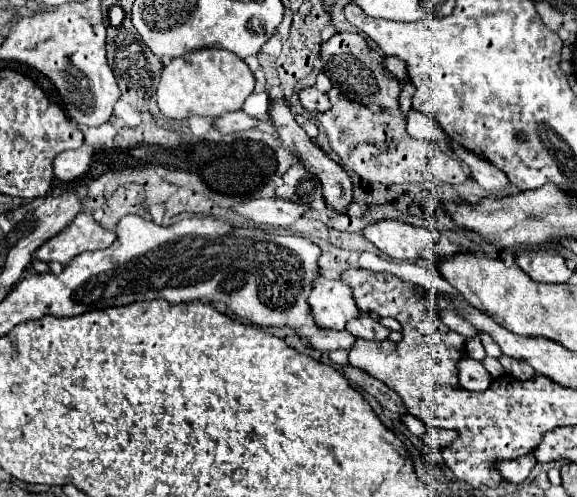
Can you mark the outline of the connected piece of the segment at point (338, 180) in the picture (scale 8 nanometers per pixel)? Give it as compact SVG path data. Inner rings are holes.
M272 100L272 104L270 104L270 120L272 120L272 124L274 124L274 128L276 128L282 144L284 144L288 150L292 150L292 154L302 162L302 166L304 166L308 172L312 172L312 174L322 182L322 192L324 192L326 204L330 204L336 212L346 212L346 206L348 206L350 200L352 200L352 180L350 180L350 176L346 174L346 170L344 170L340 164L336 164L334 160L330 160L330 158L306 136L306 132L296 124L296 120L294 120L294 116L292 116L292 112L290 112L290 108L288 108L288 104L286 104L284 100Z

